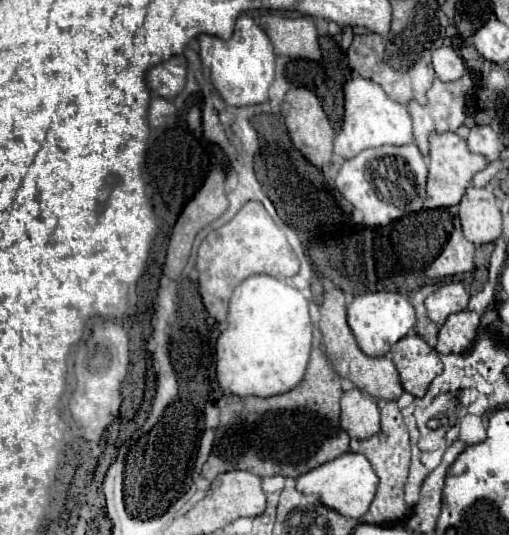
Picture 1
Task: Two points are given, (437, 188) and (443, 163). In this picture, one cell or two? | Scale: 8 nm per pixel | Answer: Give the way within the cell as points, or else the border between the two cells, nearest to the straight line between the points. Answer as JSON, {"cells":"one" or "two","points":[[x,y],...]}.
{"cells":"one","points":[[443,176]]}

